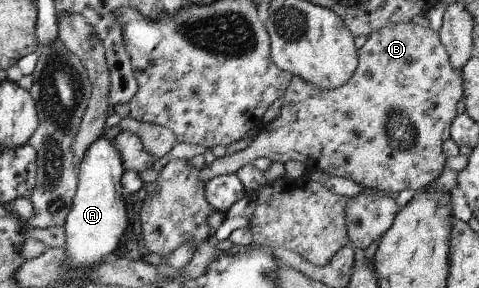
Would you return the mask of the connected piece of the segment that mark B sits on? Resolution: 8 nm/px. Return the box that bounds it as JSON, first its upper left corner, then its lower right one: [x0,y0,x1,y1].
[200,21,463,193]

